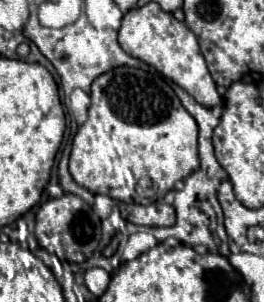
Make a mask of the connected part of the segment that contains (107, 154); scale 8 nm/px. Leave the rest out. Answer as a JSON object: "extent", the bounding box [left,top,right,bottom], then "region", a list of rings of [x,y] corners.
{"extent":[70,66,198,204],"region":[[[130,66],[112,68],[92,82],[90,98],[88,120],[78,128],[70,152],[70,174],[80,186],[126,204],[152,204],[178,180],[198,170],[198,125],[160,74]]]}

